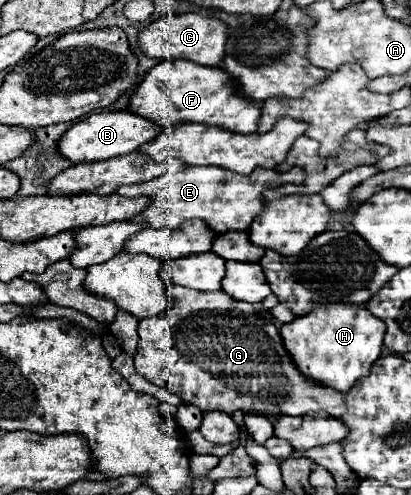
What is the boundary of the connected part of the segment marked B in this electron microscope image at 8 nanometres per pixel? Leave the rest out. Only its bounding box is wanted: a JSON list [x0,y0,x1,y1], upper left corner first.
[57,110,163,164]

